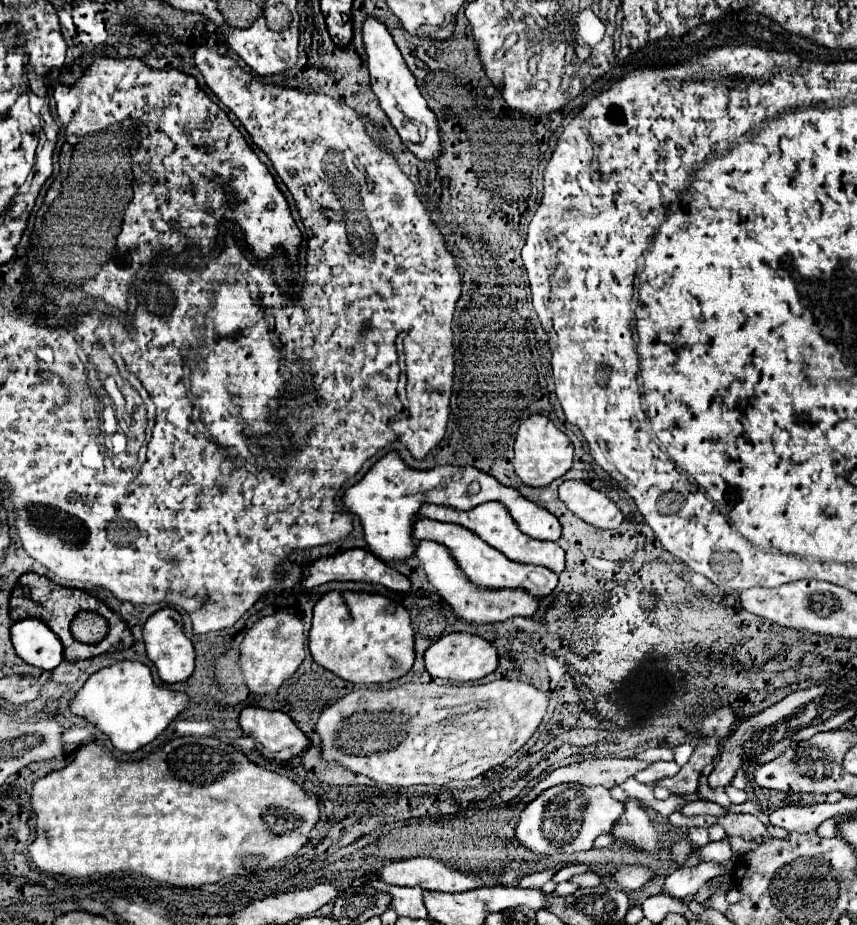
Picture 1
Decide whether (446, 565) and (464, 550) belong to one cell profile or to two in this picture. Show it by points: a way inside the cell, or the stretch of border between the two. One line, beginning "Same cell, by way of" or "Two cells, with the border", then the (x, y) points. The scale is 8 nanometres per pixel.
Two cells, with the border (417, 541), (431, 540), (446, 545), (452, 550), (459, 567), (465, 572), (467, 577), (471, 578), (473, 583), (480, 585), (480, 588), (503, 589)

